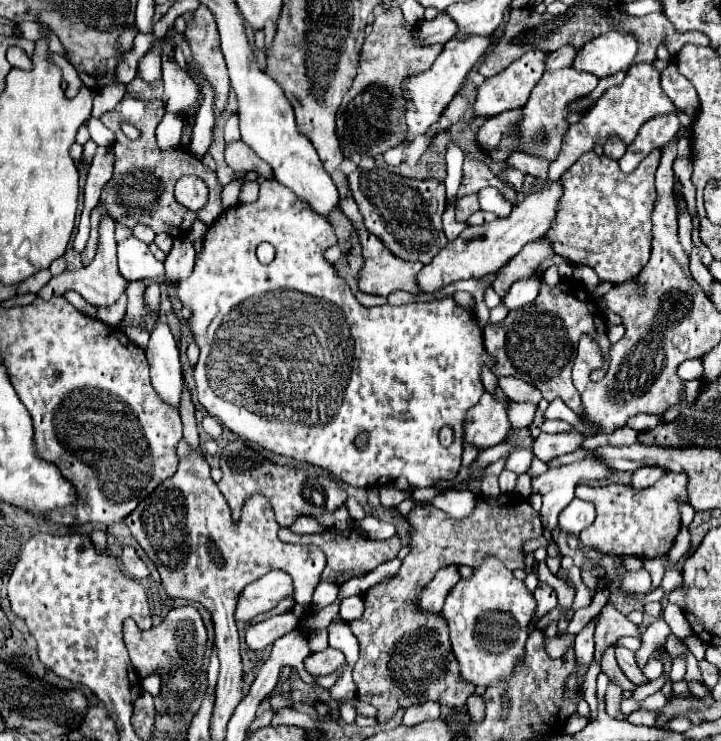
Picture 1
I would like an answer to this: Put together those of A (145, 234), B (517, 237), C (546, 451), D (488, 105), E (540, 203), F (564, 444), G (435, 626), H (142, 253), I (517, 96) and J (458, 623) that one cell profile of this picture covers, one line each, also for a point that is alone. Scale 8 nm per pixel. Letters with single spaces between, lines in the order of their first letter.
A
B E
C F
D I
G
H
J

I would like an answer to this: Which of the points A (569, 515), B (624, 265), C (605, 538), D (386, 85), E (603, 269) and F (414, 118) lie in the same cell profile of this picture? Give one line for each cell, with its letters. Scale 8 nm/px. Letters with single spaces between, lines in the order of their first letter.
A
B E
C
D
F

